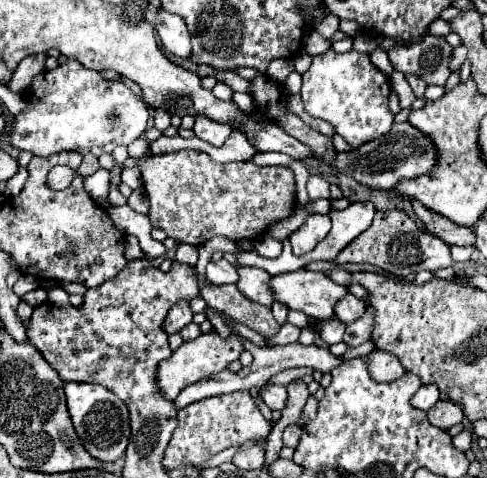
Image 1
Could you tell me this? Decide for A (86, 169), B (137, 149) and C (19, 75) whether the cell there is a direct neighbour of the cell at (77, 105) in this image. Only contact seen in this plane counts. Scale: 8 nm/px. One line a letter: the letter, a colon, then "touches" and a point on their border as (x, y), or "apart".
A: touches (91, 154)
B: touches (137, 138)
C: touches (31, 80)

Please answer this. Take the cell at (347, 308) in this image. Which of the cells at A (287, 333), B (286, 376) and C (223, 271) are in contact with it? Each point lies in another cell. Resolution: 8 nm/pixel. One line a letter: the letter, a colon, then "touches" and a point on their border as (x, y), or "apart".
A: apart
B: apart
C: apart

